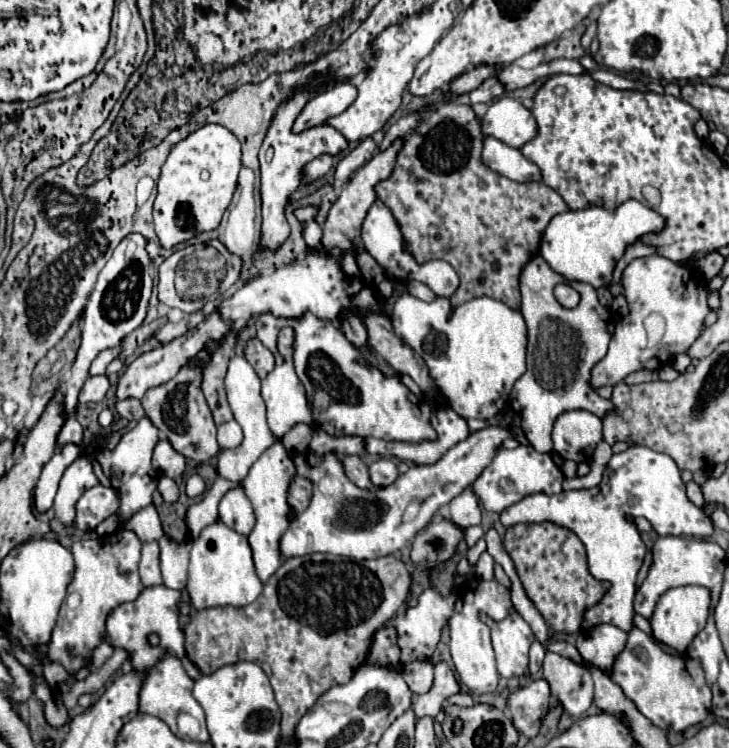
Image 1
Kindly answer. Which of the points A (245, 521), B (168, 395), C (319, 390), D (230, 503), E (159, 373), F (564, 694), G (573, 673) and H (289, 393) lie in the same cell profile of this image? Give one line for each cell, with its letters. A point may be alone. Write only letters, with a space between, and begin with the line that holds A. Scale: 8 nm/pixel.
A D
B
C
E
F G
H

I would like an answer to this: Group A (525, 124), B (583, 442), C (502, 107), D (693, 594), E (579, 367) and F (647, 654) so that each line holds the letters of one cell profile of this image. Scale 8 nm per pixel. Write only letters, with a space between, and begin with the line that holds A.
A C
B
D
E
F

